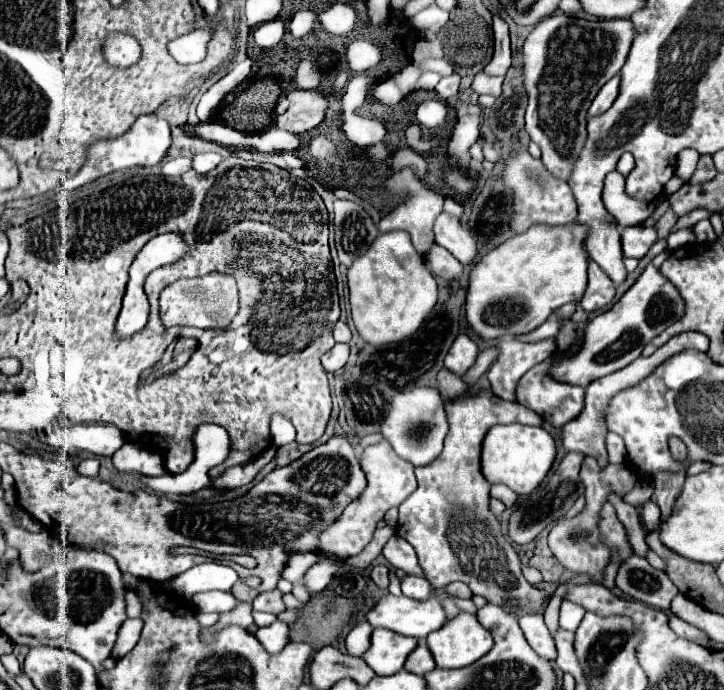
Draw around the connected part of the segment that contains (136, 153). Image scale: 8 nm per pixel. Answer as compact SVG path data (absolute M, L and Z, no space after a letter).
M149 113L149 115L143 115L139 117L133 127L121 135L119 139L111 139L111 141L97 141L89 147L89 157L87 157L87 163L81 167L81 171L77 175L73 175L71 179L65 181L63 189L69 193L77 187L83 187L87 183L93 183L95 179L99 177L105 177L109 173L115 173L115 171L121 171L121 169L129 169L129 167L153 167L153 165L159 165L163 161L163 157L167 155L171 147L171 129L167 125L165 119L159 119L157 115Z

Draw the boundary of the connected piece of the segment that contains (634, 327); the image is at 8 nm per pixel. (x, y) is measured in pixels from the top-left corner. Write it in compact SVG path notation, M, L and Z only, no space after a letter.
M649 263L647 269L641 273L641 277L635 281L635 285L609 311L597 315L593 321L587 323L585 341L581 349L573 357L561 357L553 365L551 375L563 383L587 387L591 381L627 367L641 355L643 347L653 337L663 333L669 327L669 323L673 325L683 315L685 315L685 301L679 295L679 289L659 271L659 267Z

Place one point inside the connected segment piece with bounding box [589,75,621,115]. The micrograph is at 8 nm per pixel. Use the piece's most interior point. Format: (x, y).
(608, 94)

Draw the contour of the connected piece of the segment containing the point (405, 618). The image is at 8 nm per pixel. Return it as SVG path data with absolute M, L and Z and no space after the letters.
M387 593L367 613L367 621L373 627L387 627L401 635L425 639L431 631L437 631L445 625L447 615L435 597L417 601L409 597L393 597Z

